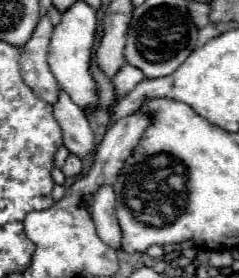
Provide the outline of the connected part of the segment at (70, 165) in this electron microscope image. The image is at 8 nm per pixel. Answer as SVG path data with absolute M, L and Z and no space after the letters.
M68 156L66 158L66 162L64 162L64 166L62 166L62 172L64 172L64 176L66 178L76 178L80 172L82 172L82 162L80 162L80 158L78 156Z

